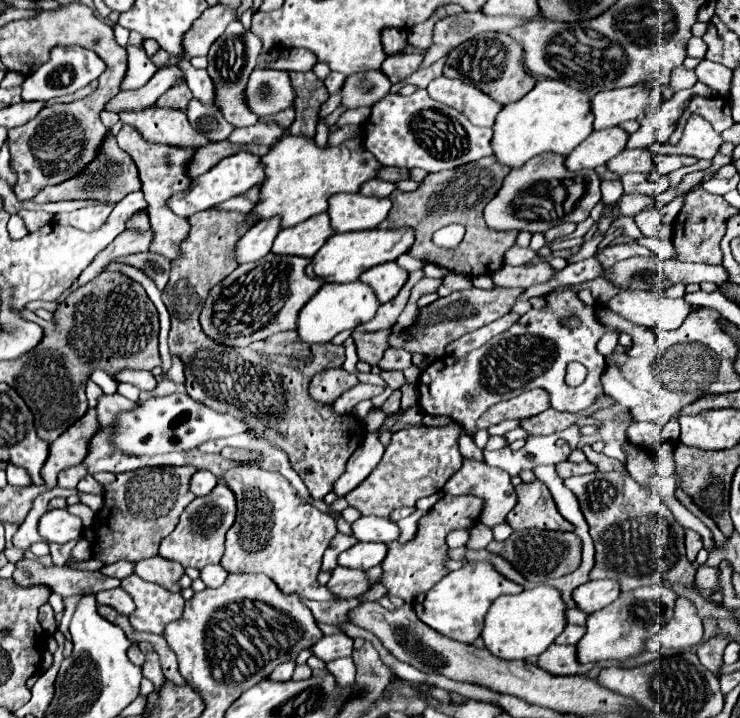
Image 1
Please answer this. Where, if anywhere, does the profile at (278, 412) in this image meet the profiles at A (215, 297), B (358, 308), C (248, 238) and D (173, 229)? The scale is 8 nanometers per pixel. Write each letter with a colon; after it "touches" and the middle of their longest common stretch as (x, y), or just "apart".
A: touches (223, 343)
B: touches (309, 343)
C: touches (238, 240)
D: touches (183, 239)

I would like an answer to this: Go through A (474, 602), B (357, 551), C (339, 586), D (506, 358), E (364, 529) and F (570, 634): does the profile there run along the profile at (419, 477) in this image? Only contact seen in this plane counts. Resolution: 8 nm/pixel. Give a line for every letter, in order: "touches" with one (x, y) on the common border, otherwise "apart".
A: apart
B: apart
C: apart
D: touches (460, 425)
E: touches (375, 515)
F: apart

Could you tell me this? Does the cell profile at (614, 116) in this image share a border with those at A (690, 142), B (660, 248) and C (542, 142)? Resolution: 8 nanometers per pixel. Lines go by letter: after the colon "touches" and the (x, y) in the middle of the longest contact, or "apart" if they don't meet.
A: apart
B: apart
C: touches (592, 113)

